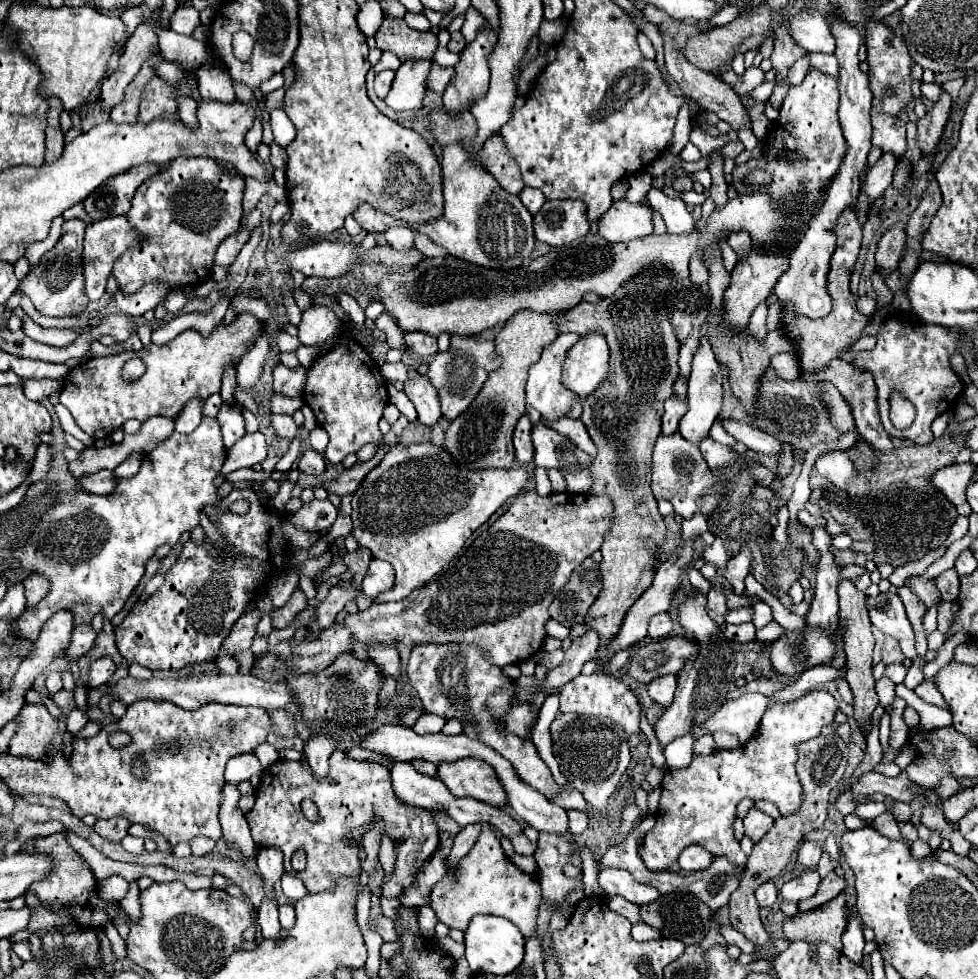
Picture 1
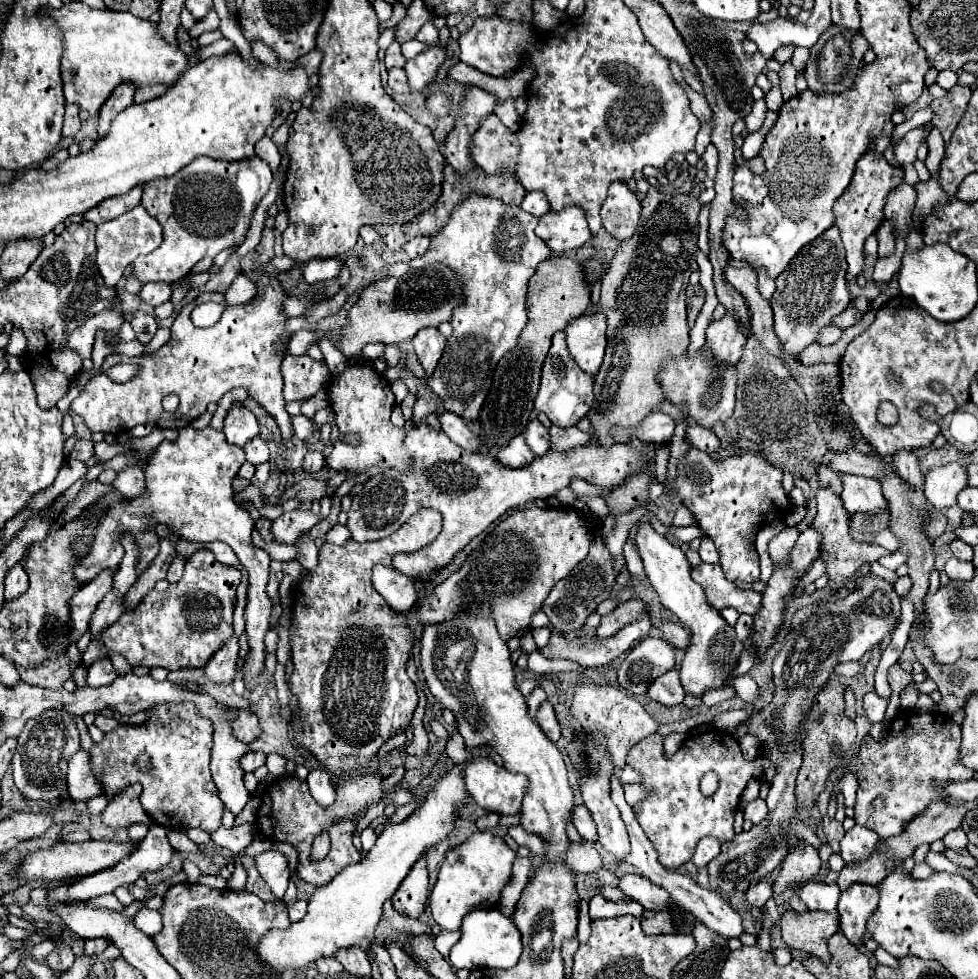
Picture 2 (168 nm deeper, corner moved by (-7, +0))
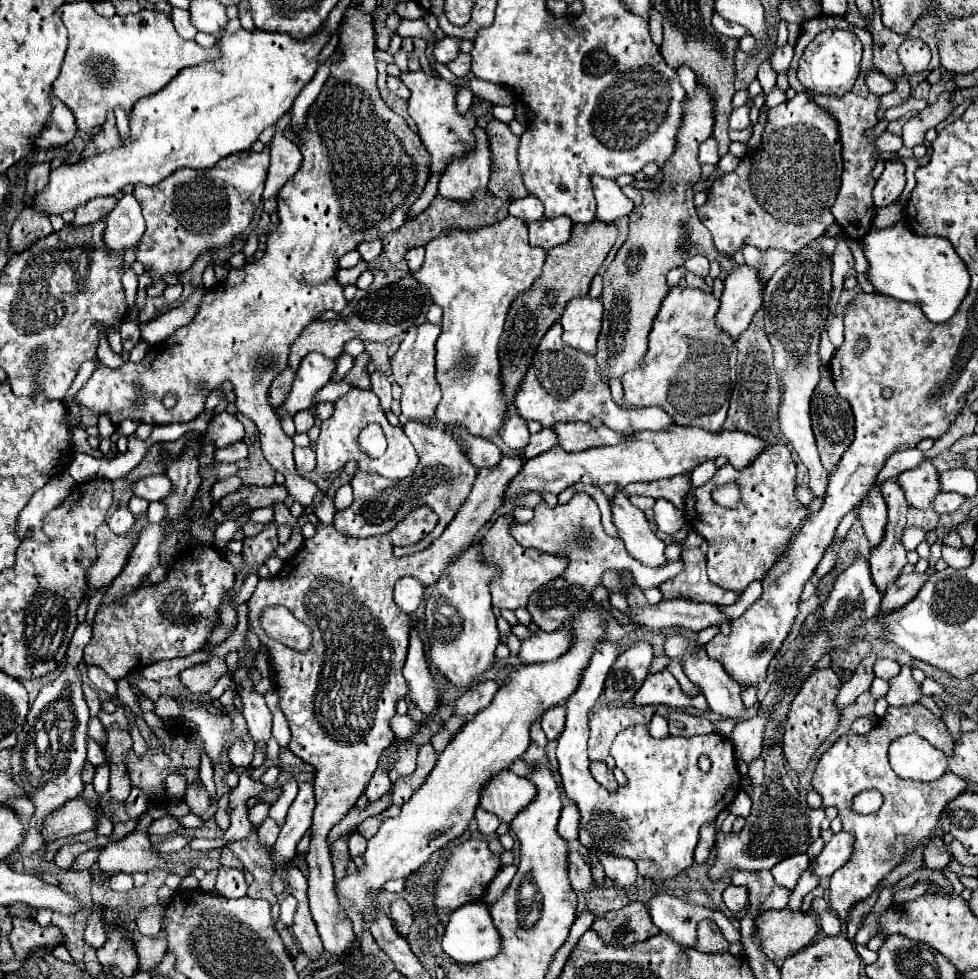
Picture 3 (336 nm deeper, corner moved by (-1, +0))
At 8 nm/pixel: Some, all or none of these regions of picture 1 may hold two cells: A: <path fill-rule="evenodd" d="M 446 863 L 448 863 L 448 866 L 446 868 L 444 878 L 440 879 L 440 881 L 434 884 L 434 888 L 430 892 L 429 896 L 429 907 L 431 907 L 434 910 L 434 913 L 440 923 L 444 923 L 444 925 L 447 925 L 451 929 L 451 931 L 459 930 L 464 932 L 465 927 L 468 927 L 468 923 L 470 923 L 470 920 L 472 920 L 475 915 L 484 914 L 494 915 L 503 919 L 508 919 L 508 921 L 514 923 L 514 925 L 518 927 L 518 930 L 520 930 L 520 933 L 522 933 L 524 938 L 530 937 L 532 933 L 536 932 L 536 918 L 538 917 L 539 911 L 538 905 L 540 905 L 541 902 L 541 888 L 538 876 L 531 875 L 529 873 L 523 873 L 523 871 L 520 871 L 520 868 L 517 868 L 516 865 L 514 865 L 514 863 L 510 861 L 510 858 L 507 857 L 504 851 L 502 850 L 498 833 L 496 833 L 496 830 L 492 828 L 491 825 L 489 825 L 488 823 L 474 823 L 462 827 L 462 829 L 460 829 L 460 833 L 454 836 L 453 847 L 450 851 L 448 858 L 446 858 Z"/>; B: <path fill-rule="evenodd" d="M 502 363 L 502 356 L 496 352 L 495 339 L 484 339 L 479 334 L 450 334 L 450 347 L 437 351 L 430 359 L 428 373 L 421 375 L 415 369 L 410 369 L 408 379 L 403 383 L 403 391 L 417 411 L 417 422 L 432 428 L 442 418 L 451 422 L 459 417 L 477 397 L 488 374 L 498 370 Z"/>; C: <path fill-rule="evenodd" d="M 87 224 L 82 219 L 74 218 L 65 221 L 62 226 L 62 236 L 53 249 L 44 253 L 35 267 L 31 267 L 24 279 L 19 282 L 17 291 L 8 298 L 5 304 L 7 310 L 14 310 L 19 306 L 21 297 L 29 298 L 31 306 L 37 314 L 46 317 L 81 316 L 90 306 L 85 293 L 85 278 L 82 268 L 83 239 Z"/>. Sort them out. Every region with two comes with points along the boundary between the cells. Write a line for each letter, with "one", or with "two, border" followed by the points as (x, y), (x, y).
A: two, border (481, 823), (479, 835), (473, 845), (456, 863), (448, 865)
B: two, border (425, 375), (436, 391), (443, 417)
C: one

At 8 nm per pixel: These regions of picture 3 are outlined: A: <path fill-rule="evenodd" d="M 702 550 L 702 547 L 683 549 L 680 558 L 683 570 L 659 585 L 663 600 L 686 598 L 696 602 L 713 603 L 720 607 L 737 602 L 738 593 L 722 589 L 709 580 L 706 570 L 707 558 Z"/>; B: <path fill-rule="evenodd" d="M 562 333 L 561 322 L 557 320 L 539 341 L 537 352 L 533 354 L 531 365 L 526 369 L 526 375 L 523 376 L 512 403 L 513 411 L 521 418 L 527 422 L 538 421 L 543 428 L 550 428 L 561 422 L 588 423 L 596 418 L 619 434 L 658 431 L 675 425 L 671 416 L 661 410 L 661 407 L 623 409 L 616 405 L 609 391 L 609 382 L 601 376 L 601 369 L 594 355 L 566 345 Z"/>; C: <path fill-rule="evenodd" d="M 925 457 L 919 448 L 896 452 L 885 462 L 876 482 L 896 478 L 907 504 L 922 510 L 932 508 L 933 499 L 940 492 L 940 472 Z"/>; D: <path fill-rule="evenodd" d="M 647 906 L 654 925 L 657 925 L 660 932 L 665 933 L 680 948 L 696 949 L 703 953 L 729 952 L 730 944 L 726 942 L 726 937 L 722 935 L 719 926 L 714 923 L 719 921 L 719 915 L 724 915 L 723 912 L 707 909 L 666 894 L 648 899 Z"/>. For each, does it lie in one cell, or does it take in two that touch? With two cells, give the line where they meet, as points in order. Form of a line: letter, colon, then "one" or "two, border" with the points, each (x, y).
A: one
B: one
C: two, border (926, 460), (912, 468), (903, 470), (895, 477)
D: two, border (713, 922), (709, 918), (703, 918), (697, 924), (696, 948)

